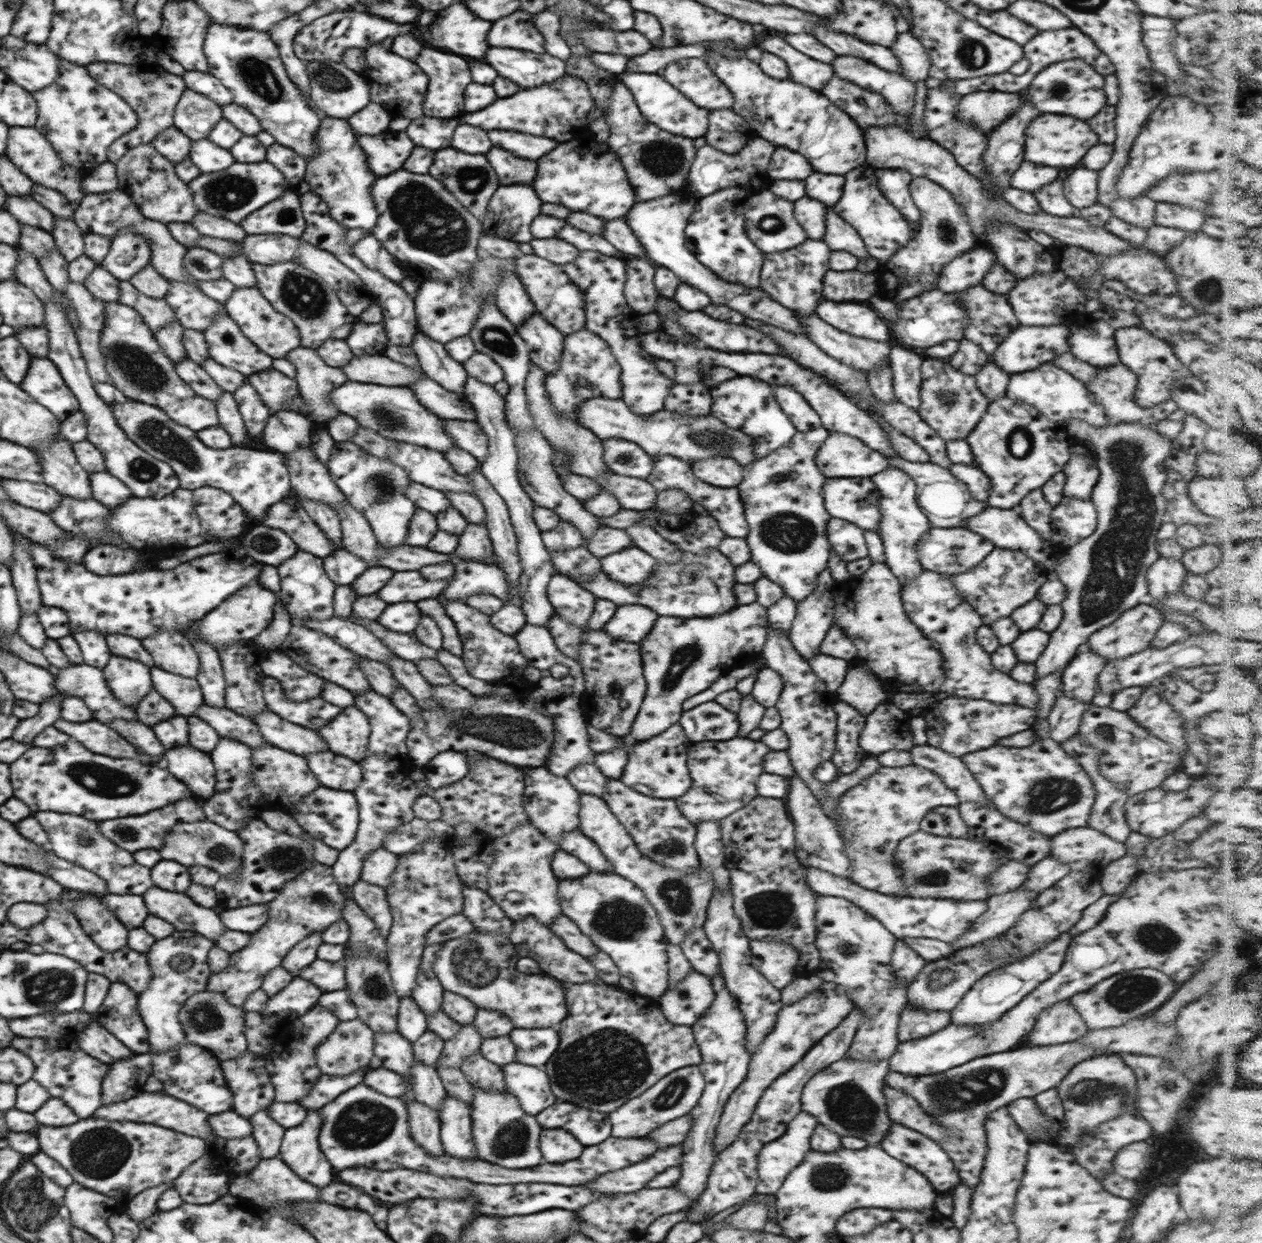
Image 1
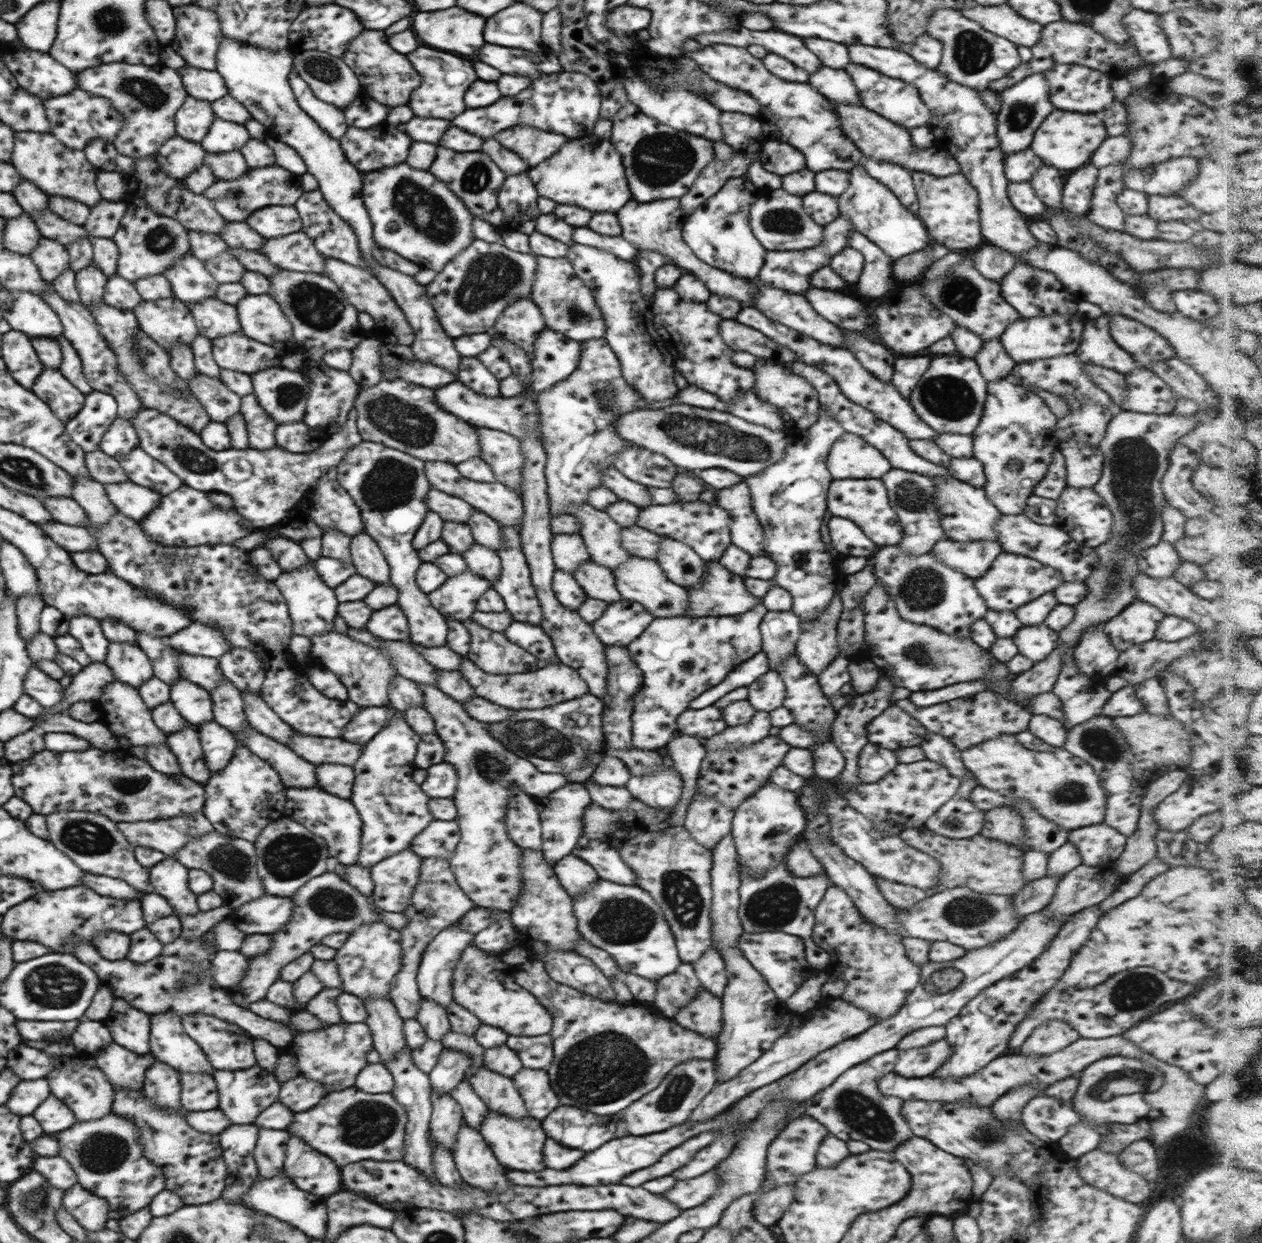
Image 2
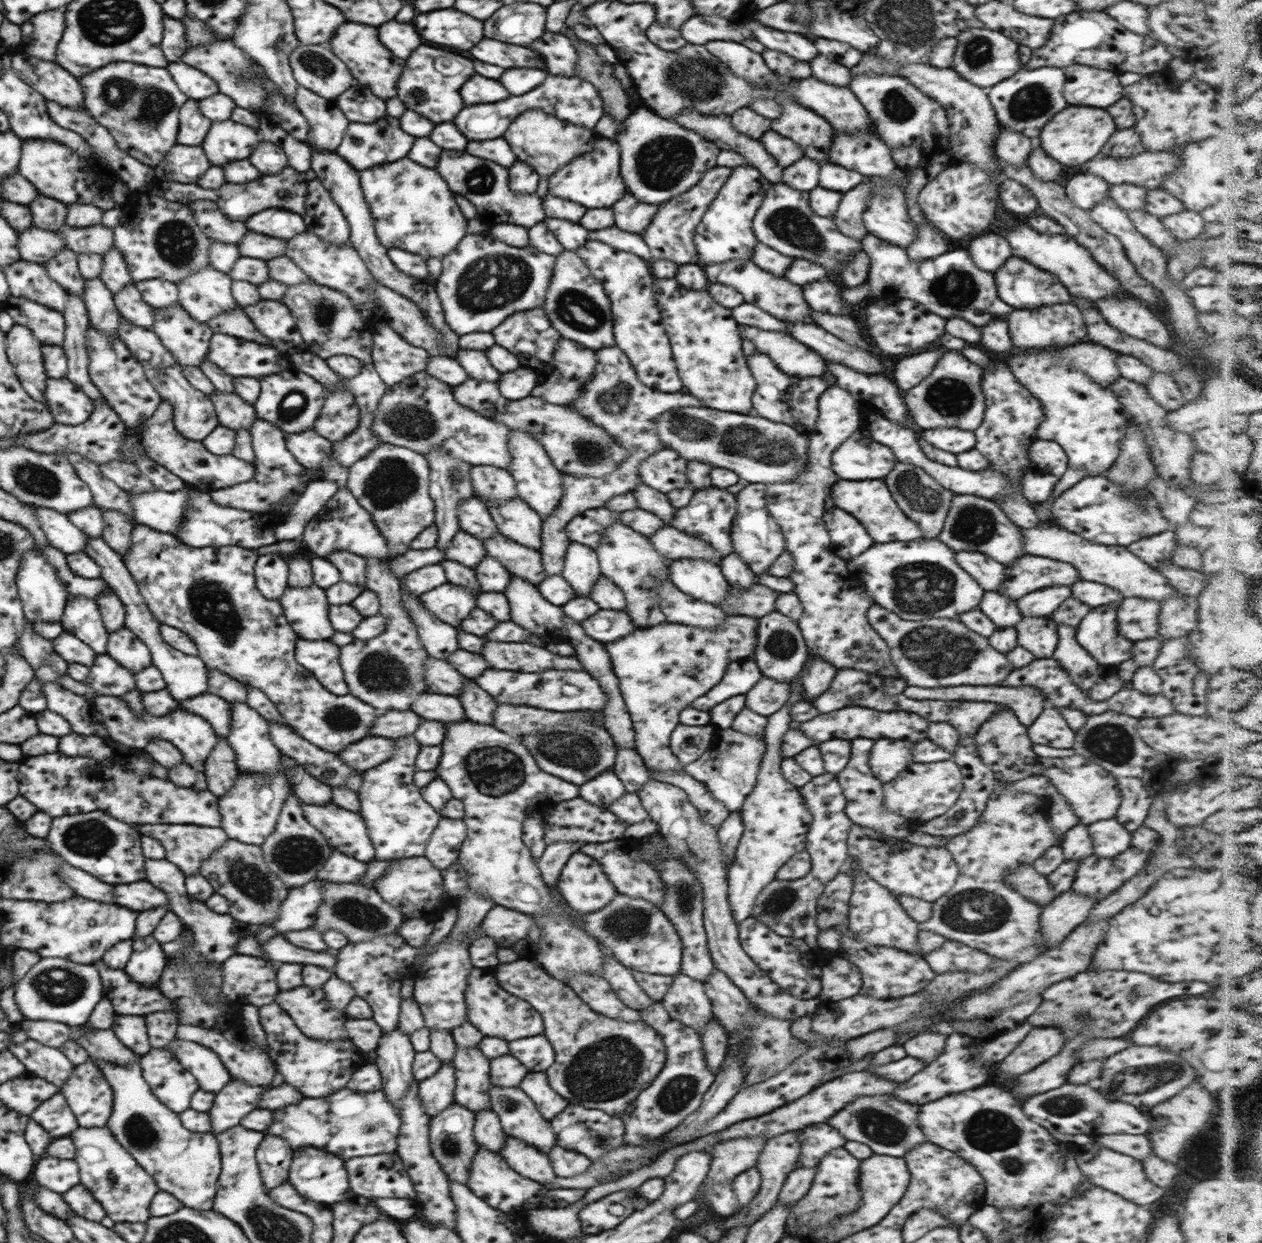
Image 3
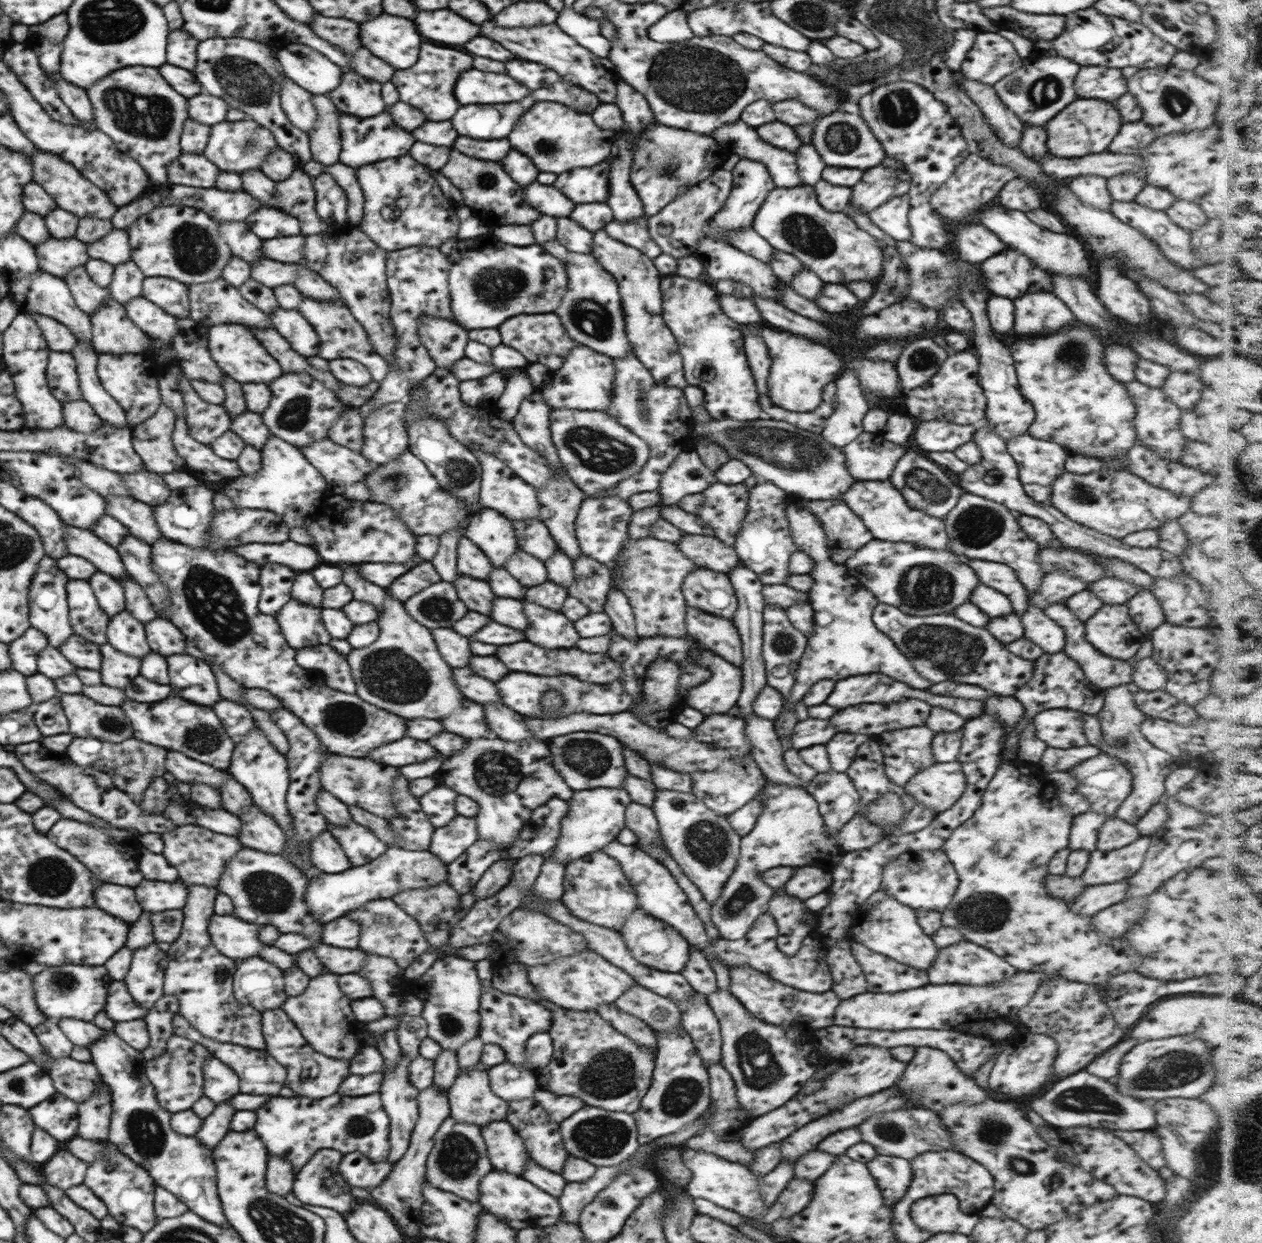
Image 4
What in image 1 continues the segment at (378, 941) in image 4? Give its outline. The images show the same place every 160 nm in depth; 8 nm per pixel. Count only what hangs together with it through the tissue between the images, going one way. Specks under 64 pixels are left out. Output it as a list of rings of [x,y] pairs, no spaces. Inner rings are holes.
[[[314,861],[310,868],[302,871],[295,879],[284,883],[284,886],[279,890],[278,896],[267,904],[267,923],[251,934],[250,940],[244,948],[230,953],[228,966],[224,970],[210,973],[206,990],[222,993],[230,1004],[241,1007],[251,992],[261,988],[265,976],[274,967],[281,965],[283,958],[294,945],[300,943],[310,933],[321,933],[325,928],[337,923],[338,919],[343,919],[343,908],[346,907],[346,901],[345,894],[342,893],[339,884],[334,878],[332,867]]]

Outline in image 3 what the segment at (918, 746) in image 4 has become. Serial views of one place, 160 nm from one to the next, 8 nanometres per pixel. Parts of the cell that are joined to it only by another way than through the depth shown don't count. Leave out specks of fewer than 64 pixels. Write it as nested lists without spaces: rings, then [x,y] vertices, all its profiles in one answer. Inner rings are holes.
[[[878,740],[870,752],[872,774],[883,783],[894,780],[902,771],[914,764],[911,740]]]

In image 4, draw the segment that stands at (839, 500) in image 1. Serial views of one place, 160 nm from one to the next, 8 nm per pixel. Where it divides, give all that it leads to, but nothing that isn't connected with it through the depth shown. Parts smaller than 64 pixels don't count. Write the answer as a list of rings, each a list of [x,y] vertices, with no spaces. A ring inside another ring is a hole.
[[[890,480],[854,481],[853,486],[842,494],[841,499],[856,516],[860,517],[860,520],[873,534],[874,539],[890,541],[891,543],[914,543],[920,547],[951,552],[949,536],[945,531],[945,519],[910,508],[902,493]]]

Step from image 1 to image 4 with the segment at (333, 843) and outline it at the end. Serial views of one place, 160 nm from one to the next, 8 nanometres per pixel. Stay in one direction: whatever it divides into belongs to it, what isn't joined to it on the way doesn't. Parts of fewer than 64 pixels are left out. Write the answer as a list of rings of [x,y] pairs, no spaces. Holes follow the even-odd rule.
[[[354,821],[341,827],[328,823],[326,830],[329,830],[332,836],[338,840],[345,855],[353,864],[352,867],[368,864],[377,856],[384,854],[388,847],[376,836],[374,831]]]

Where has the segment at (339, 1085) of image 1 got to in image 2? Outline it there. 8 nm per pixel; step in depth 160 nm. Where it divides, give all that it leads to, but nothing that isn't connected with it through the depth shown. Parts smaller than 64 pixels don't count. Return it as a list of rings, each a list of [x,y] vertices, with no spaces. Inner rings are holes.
[[[300,1074],[288,1082],[281,1083],[278,1101],[293,1113],[298,1113],[316,1107],[328,1093],[325,1085]]]

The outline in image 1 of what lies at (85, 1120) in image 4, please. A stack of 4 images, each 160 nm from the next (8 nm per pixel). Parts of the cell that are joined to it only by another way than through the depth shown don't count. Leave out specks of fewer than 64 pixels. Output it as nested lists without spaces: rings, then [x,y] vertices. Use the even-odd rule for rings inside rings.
[[[14,1037],[9,1044],[25,1054],[34,1064],[31,1079],[42,1085],[50,1096],[64,1101],[79,1119],[94,1117],[94,1112],[103,1106],[101,1084],[110,1065],[101,1063],[86,1054],[76,1040],[59,1037]]]

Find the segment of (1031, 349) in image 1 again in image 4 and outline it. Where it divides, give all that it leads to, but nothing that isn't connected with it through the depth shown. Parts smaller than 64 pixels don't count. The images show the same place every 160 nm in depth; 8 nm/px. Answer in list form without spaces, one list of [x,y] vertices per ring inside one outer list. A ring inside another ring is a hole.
[[[1031,292],[1013,300],[1016,334],[1046,336],[1080,325],[1072,311],[1053,292]]]

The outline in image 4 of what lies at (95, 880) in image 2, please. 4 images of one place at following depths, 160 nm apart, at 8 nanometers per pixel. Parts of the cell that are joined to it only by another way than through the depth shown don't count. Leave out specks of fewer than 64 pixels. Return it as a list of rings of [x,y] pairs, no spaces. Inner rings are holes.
[[[144,879],[134,887],[134,892],[142,911],[149,914],[169,909],[182,909],[188,900],[187,885],[180,879],[176,882]]]

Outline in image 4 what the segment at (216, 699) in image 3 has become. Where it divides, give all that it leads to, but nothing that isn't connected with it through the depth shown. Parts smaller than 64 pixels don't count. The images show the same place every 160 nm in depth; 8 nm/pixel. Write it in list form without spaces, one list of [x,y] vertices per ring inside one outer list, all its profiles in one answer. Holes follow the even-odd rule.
[[[220,697],[220,700],[212,708],[216,716],[222,721],[226,734],[235,743],[239,743],[254,726],[251,712],[240,704]]]

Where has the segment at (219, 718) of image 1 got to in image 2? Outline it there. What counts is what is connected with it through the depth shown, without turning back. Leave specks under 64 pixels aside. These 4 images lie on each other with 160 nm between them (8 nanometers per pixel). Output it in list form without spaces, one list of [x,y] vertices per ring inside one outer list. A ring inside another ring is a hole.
[[[252,728],[249,731],[232,732],[239,744],[264,760],[280,775],[286,788],[297,789],[320,787],[317,784],[316,767],[298,757],[290,747]]]

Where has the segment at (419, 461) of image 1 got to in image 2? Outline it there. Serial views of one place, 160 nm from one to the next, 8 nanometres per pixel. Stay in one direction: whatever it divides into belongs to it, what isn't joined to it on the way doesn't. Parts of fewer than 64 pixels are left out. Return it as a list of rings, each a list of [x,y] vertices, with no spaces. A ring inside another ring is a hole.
[[[424,461],[425,475],[430,486],[461,498],[464,502],[471,504],[474,509],[485,512],[490,518],[499,522],[501,526],[508,525],[516,527],[519,532],[523,521],[524,507],[521,495],[508,488],[505,484],[498,482],[478,482],[463,477],[456,465],[444,461]]]

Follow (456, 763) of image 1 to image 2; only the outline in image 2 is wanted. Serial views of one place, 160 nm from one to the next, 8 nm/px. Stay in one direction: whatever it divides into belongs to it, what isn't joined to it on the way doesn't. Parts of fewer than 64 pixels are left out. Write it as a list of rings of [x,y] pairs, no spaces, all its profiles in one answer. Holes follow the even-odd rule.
[[[440,762],[427,771],[427,777],[421,787],[429,798],[451,798],[455,795],[458,773],[452,766]]]

